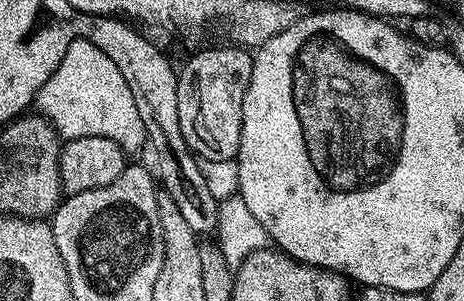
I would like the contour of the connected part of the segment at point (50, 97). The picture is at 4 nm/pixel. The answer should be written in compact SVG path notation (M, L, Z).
M72 41L62 55L62 63L42 83L34 102L39 116L55 127L61 138L73 141L79 137L112 139L132 155L146 145L142 118L135 107L134 96L114 60L92 42Z

